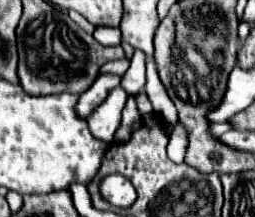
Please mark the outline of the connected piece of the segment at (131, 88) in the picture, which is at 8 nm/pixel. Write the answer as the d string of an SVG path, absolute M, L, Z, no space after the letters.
M136 50L136 54L130 62L130 68L122 78L122 88L128 94L136 96L144 90L144 84L146 84L146 66L144 66L144 62L146 62L146 56L140 50Z

